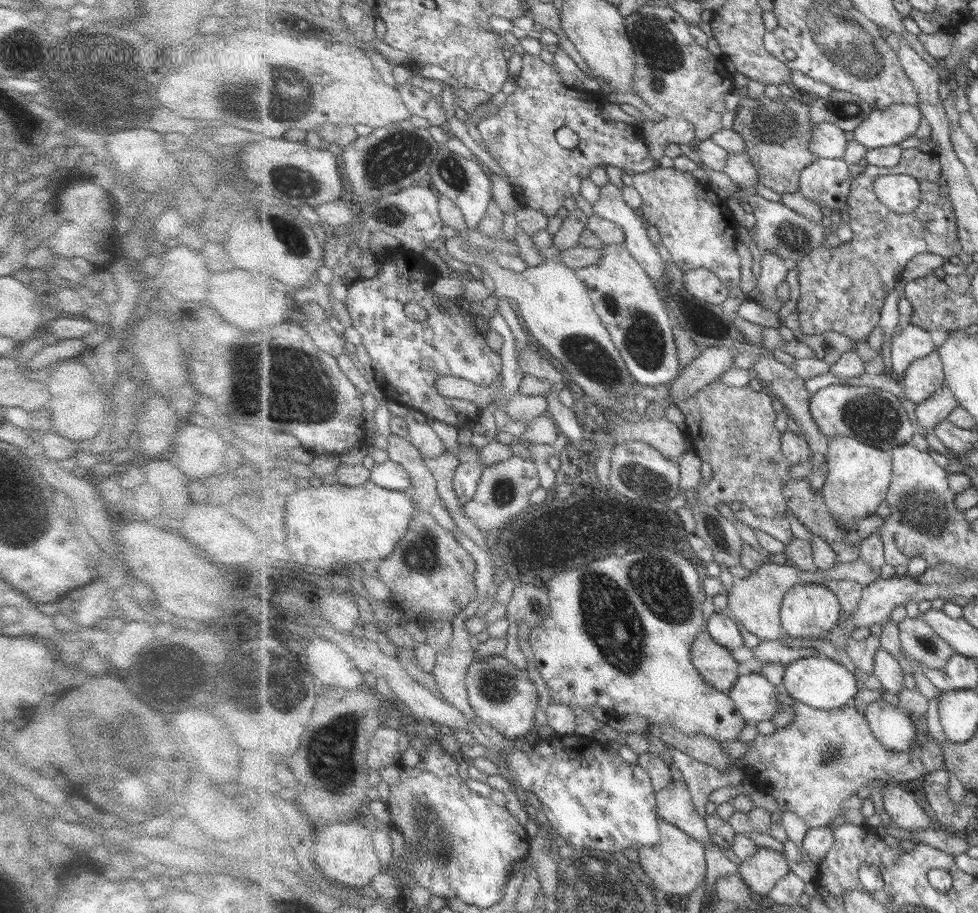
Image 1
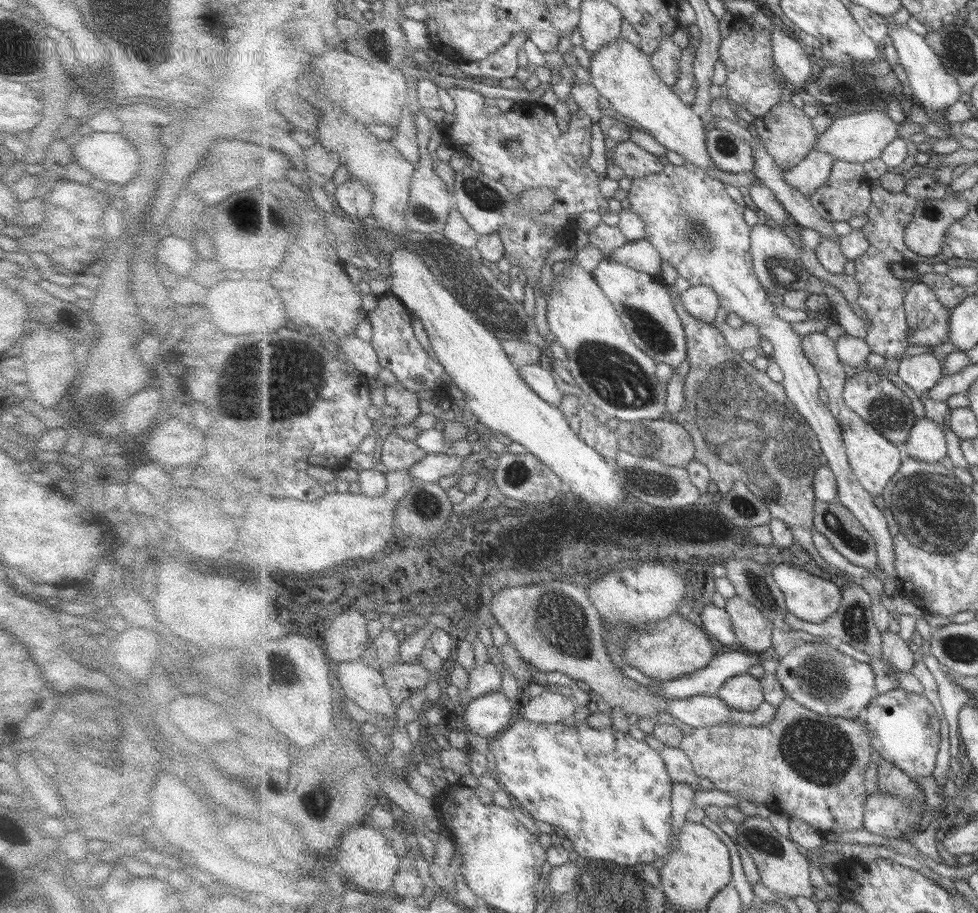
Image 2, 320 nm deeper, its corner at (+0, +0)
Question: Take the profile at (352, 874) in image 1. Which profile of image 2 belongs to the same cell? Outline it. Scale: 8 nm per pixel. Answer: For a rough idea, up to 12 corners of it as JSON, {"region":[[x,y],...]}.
{"region":[[367,823],[343,835],[337,870],[349,886],[394,890],[402,858]]}

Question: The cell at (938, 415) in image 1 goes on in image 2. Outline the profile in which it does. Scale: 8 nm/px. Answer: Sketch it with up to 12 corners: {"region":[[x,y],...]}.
{"region":[[918,419],[905,442],[908,456],[935,464],[948,456],[940,424]]}

